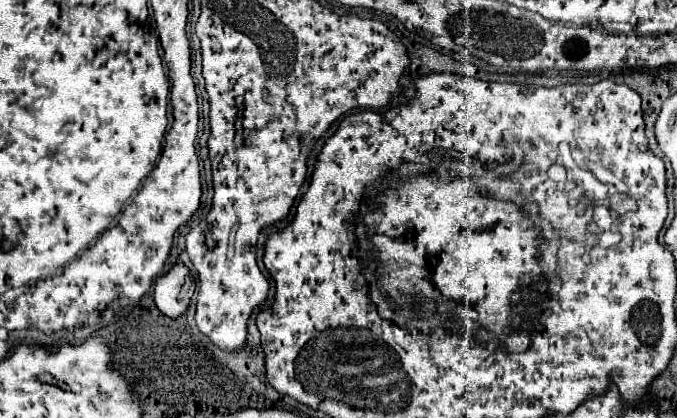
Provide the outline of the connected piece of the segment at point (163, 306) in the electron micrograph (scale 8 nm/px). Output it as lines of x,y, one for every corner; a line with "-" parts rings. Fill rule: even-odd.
175,265
155,281
155,305
169,319
181,317
193,297
193,277
185,265

